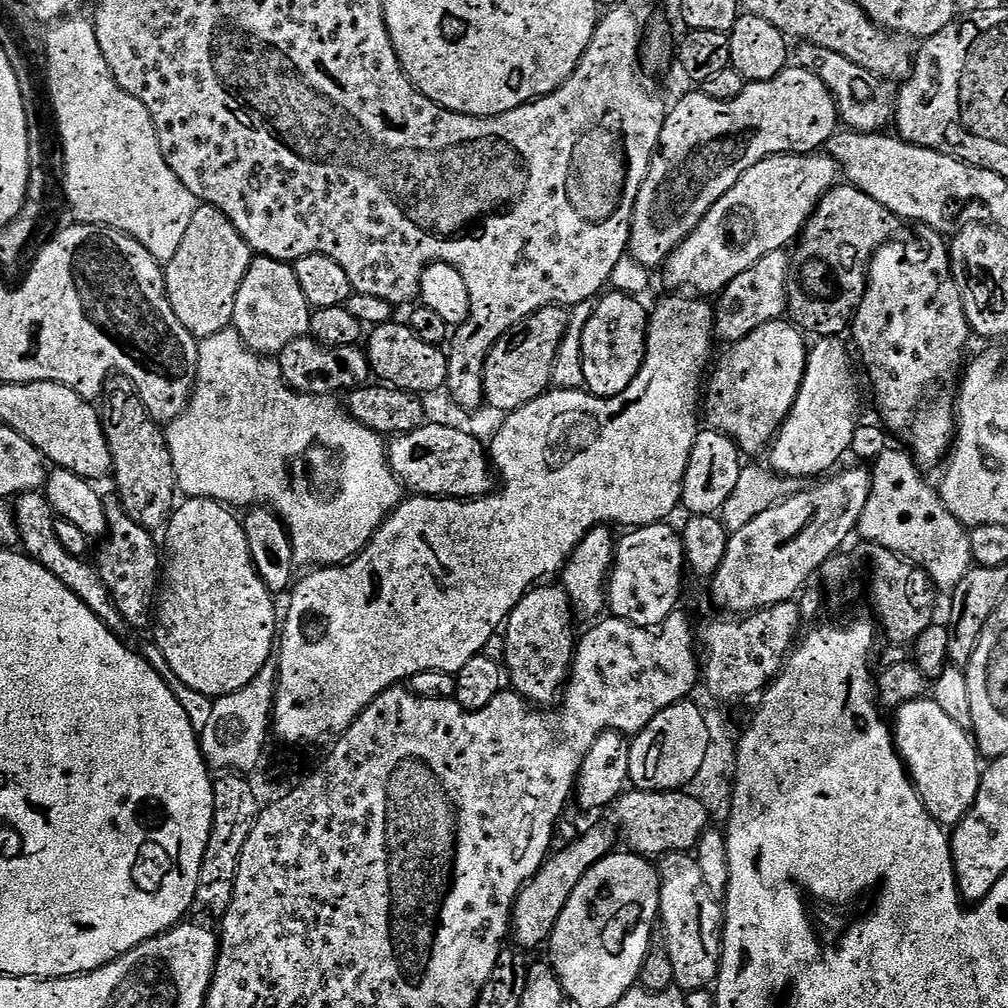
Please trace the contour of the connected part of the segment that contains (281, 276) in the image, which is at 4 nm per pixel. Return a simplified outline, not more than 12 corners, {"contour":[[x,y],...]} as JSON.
{"contour":[[256,256],[232,324],[252,351],[309,335],[291,263]]}

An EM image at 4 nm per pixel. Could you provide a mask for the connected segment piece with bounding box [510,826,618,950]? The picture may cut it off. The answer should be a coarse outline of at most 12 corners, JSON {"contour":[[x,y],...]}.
{"contour":[[592,828],[553,851],[516,897],[510,932],[536,948],[578,882],[617,847]]}

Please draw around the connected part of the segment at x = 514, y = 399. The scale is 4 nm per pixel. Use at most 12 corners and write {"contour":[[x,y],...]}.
{"contour":[[539,308],[492,347],[487,407],[507,414],[552,384],[569,309]]}

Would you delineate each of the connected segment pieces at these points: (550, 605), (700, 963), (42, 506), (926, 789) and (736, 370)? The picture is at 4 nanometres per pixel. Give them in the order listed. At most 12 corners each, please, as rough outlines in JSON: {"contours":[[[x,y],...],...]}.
{"contours":[[[529,588],[502,632],[507,683],[561,699],[578,631],[568,591]],[[695,855],[659,861],[675,987],[715,985],[724,909]],[[40,490],[17,495],[23,551],[50,570],[110,631],[129,622],[87,559],[62,546]],[[931,698],[892,729],[927,812],[959,824],[976,801],[973,737]],[[787,319],[731,345],[702,400],[745,457],[772,444],[810,349]]]}

